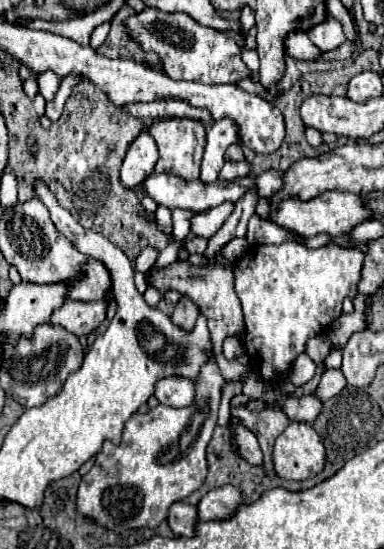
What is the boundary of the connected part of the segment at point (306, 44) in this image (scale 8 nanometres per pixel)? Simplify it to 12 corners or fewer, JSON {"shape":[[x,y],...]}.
{"shape":[[290,32],[284,40],[286,54],[314,62],[322,50],[306,32]]}

